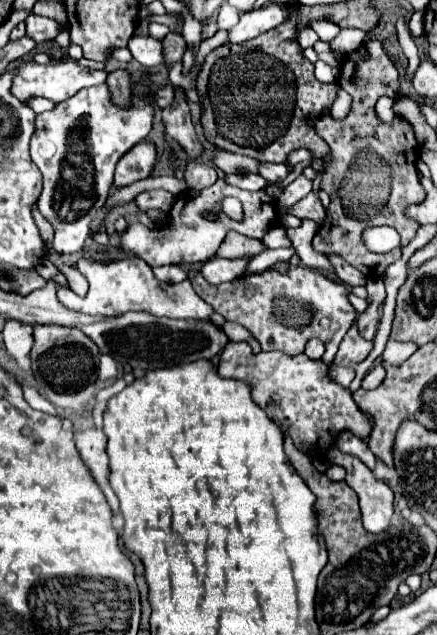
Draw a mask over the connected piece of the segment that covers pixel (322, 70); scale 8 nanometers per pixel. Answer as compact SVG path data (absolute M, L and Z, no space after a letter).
M316 62L316 78L320 80L320 82L324 82L324 84L328 84L328 82L336 82L336 78L338 78L338 72L334 70L334 68L330 68L328 64L324 64L324 62Z

